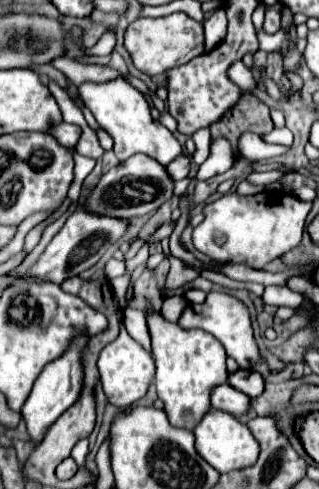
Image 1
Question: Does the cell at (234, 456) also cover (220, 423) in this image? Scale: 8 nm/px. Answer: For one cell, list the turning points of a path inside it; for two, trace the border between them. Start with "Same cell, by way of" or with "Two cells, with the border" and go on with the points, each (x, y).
Same cell, by way of (221, 440)

